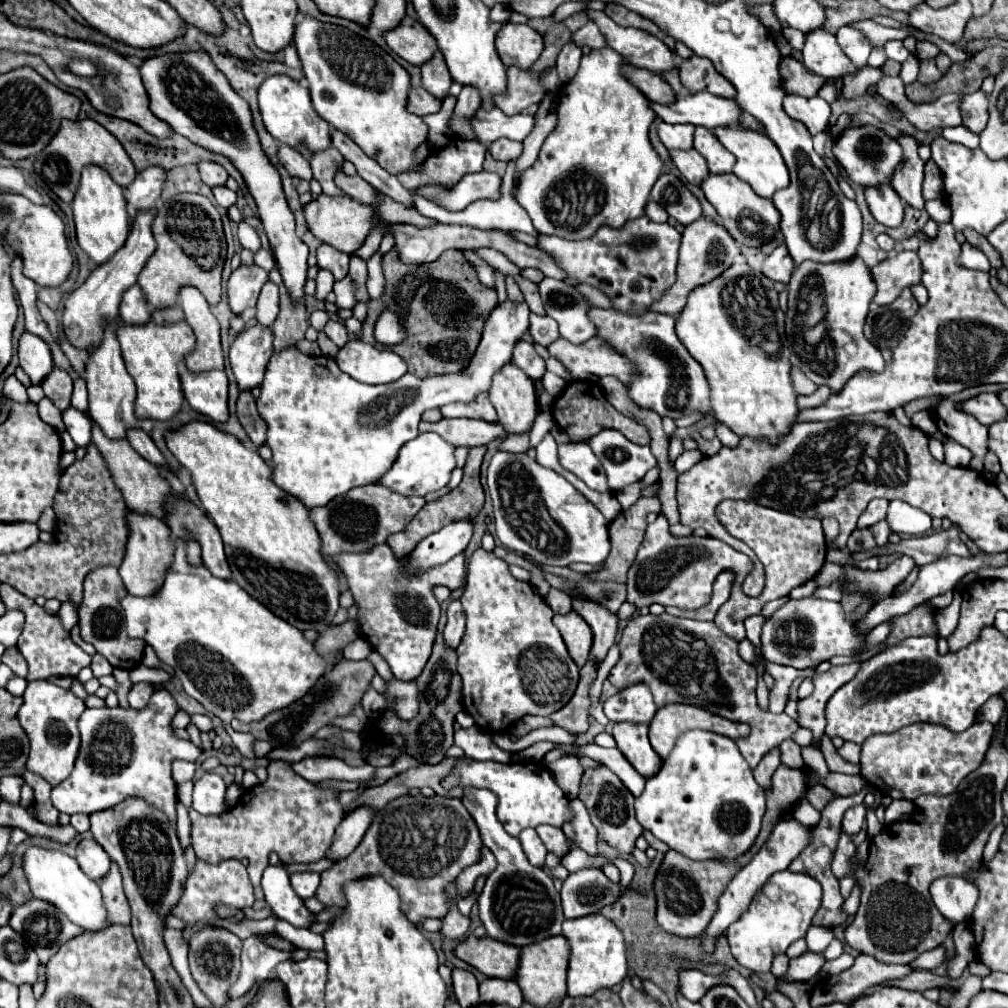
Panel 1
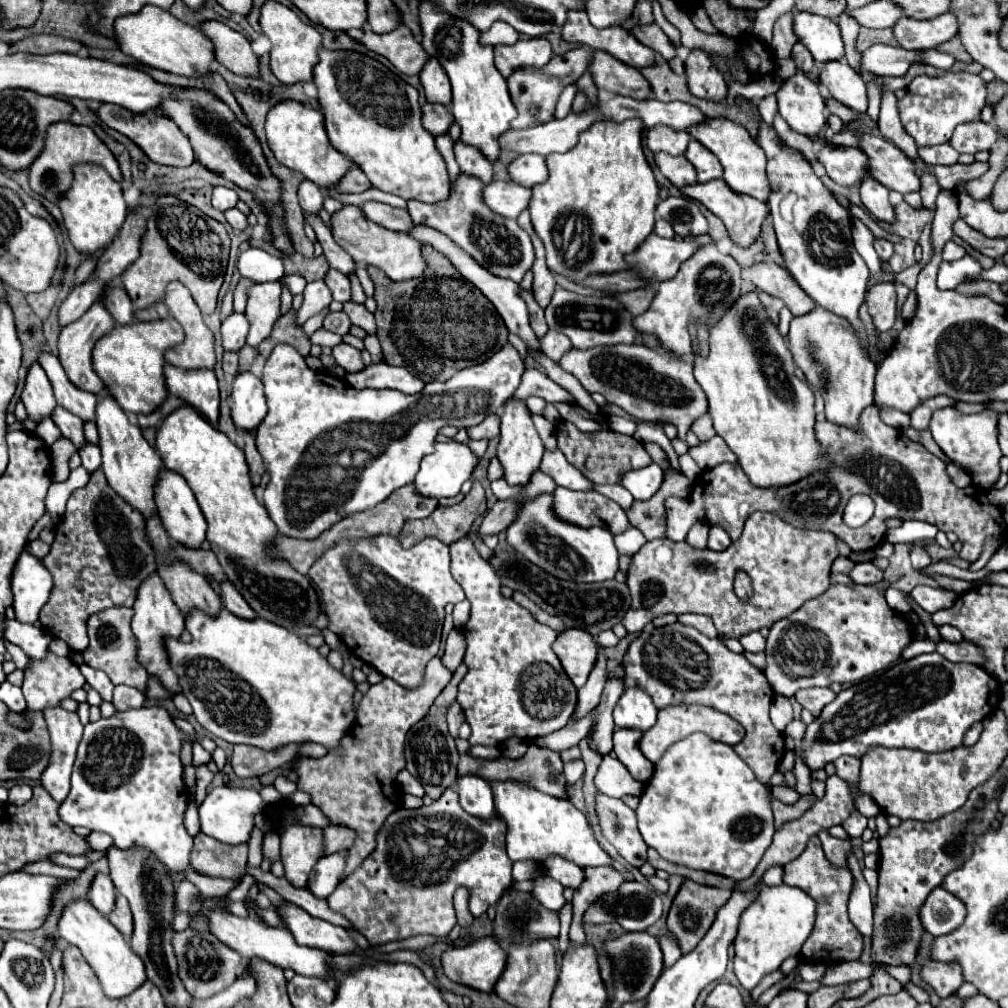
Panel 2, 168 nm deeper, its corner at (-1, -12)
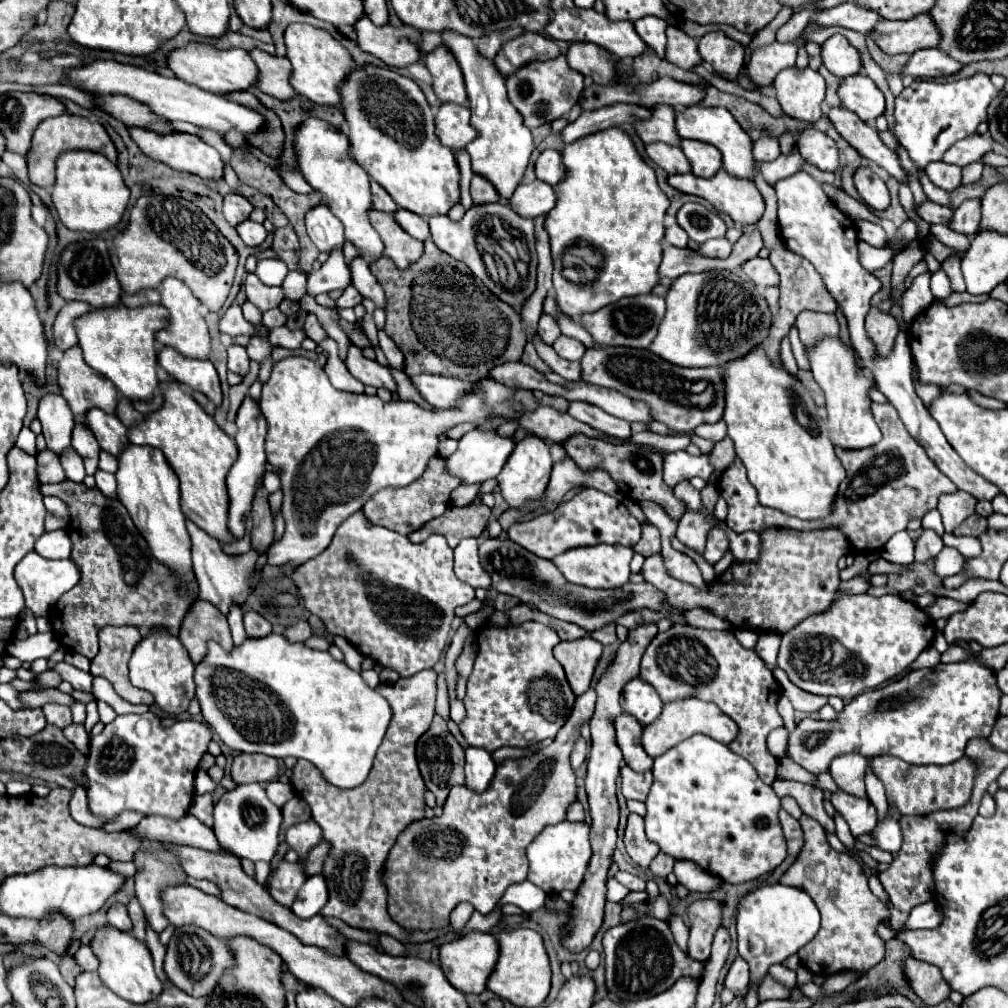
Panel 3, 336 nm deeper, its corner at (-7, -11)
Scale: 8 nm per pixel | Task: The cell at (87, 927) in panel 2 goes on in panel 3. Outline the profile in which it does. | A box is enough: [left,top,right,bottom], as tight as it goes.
[92,926,166,1004]

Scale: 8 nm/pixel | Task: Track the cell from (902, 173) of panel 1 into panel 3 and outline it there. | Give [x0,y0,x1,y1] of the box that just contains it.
[828,106,906,182]

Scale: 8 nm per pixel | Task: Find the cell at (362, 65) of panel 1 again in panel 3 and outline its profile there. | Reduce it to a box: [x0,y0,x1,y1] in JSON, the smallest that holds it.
[344,66,460,218]

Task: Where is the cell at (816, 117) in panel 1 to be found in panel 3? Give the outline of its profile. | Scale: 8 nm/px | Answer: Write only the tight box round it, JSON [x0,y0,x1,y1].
[774,68,826,124]

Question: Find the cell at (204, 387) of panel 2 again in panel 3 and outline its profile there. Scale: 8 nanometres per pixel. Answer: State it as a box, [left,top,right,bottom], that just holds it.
[158,346,222,406]

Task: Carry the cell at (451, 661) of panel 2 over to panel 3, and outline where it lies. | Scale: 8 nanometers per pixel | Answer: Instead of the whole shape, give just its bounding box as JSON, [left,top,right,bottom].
[436,674,450,722]

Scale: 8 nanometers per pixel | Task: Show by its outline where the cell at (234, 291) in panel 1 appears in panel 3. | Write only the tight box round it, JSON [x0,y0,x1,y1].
[228,346,250,378]

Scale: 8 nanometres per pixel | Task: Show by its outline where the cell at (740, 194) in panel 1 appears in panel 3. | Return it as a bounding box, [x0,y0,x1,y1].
[668,168,764,226]

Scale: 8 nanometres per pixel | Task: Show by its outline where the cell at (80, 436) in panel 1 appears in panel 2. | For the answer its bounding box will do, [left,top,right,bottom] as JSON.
[78,441,100,473]

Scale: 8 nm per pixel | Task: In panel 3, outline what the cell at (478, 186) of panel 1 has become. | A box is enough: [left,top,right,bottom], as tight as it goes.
[512,180,556,218]

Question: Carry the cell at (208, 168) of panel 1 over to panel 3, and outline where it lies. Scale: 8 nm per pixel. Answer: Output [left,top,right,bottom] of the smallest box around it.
[224,194,254,226]

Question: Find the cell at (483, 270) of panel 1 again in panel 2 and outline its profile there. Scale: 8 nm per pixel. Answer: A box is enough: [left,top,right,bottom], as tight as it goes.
[410,223,540,349]

